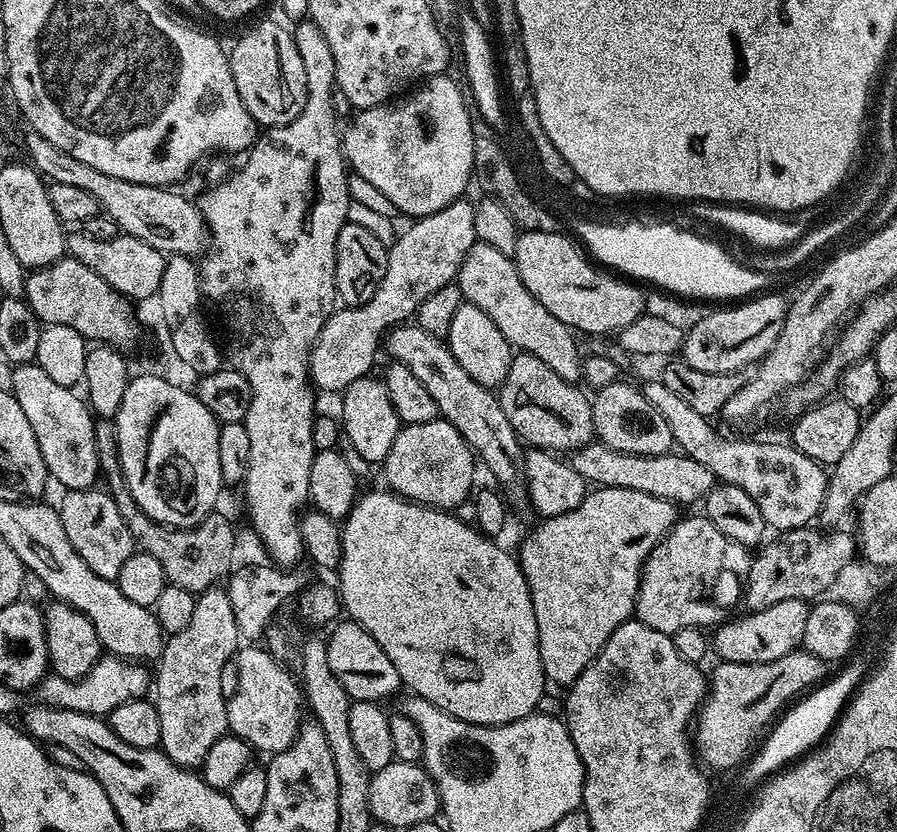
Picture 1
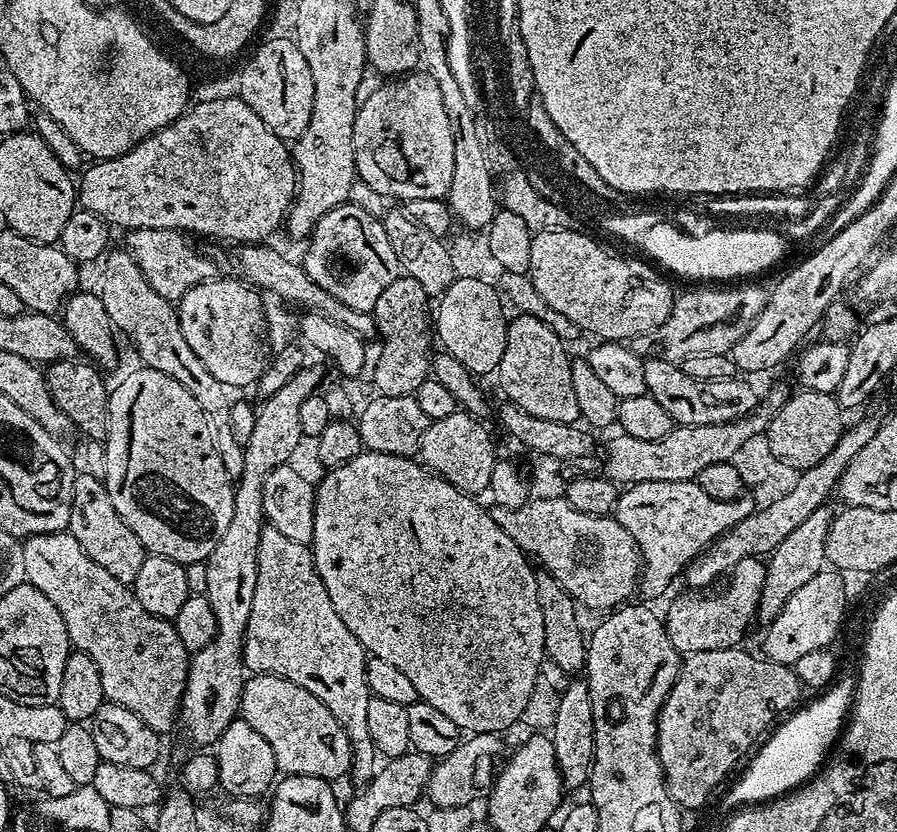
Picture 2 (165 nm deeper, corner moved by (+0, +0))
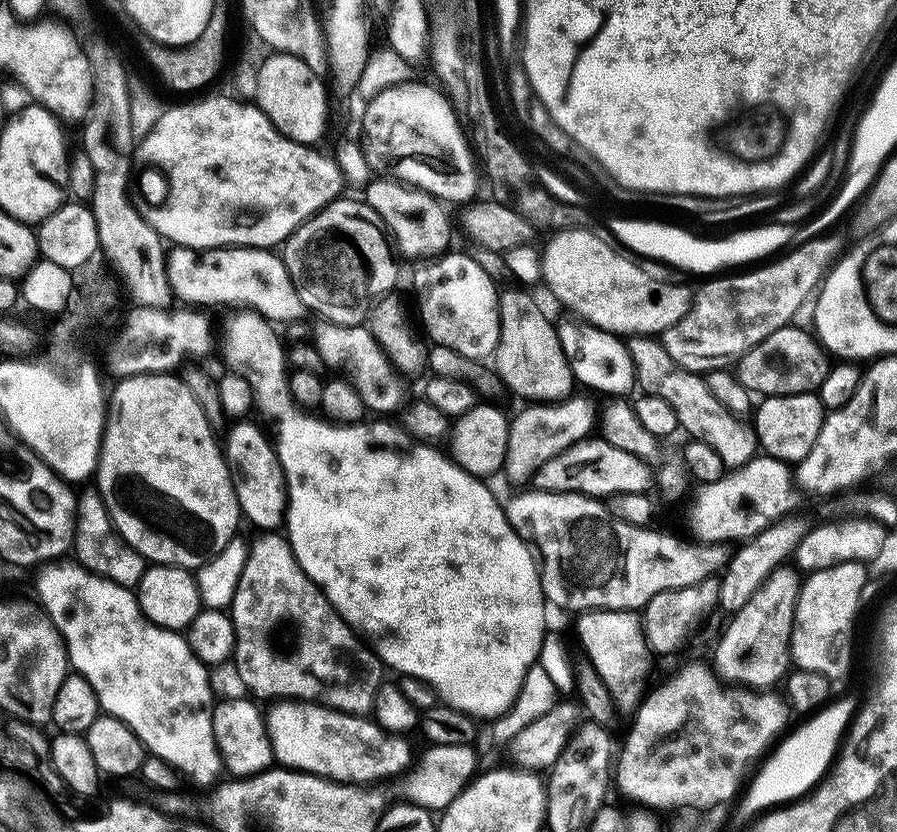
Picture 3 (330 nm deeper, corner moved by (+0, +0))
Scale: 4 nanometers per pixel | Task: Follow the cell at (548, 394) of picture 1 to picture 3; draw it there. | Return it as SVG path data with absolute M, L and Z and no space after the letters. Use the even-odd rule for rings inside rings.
M520 286L503 289L498 302L500 337L494 353L495 375L516 396L525 396L528 402L555 402L573 395L574 379L571 366L559 342L557 325L548 321L531 291Z

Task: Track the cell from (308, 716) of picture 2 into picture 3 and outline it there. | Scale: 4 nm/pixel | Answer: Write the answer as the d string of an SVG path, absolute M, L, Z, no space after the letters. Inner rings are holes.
M287 700L267 709L268 737L277 765L337 780L340 784L372 786L376 780L407 773L413 767L412 748L405 737L389 734L367 715L351 716L315 702Z

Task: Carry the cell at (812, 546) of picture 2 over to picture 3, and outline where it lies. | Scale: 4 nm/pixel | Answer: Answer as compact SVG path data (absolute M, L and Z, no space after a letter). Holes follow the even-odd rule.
M795 567L775 568L764 579L762 586L754 590L750 602L731 613L729 620L732 621L725 626L716 644L714 671L721 680L752 690L768 690L787 677L790 671L792 623L801 583L801 573Z

